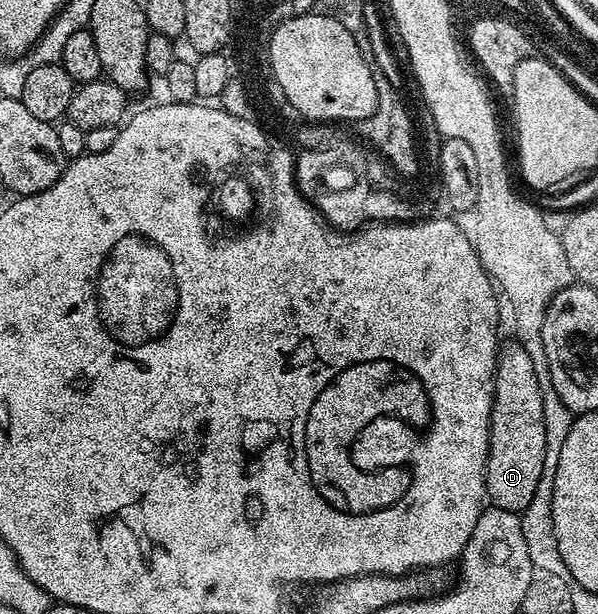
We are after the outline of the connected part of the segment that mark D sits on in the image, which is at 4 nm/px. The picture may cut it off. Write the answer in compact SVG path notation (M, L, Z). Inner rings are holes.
M511 339L511 342L500 344L499 358L495 364L495 402L491 412L491 430L489 431L489 451L487 452L487 491L486 496L490 504L497 508L504 508L505 511L522 514L525 507L533 500L533 491L537 491L537 483L541 483L541 471L545 471L545 407L541 403L541 383L537 383L537 371L533 371L533 359L529 359L529 351L520 345L518 340Z

